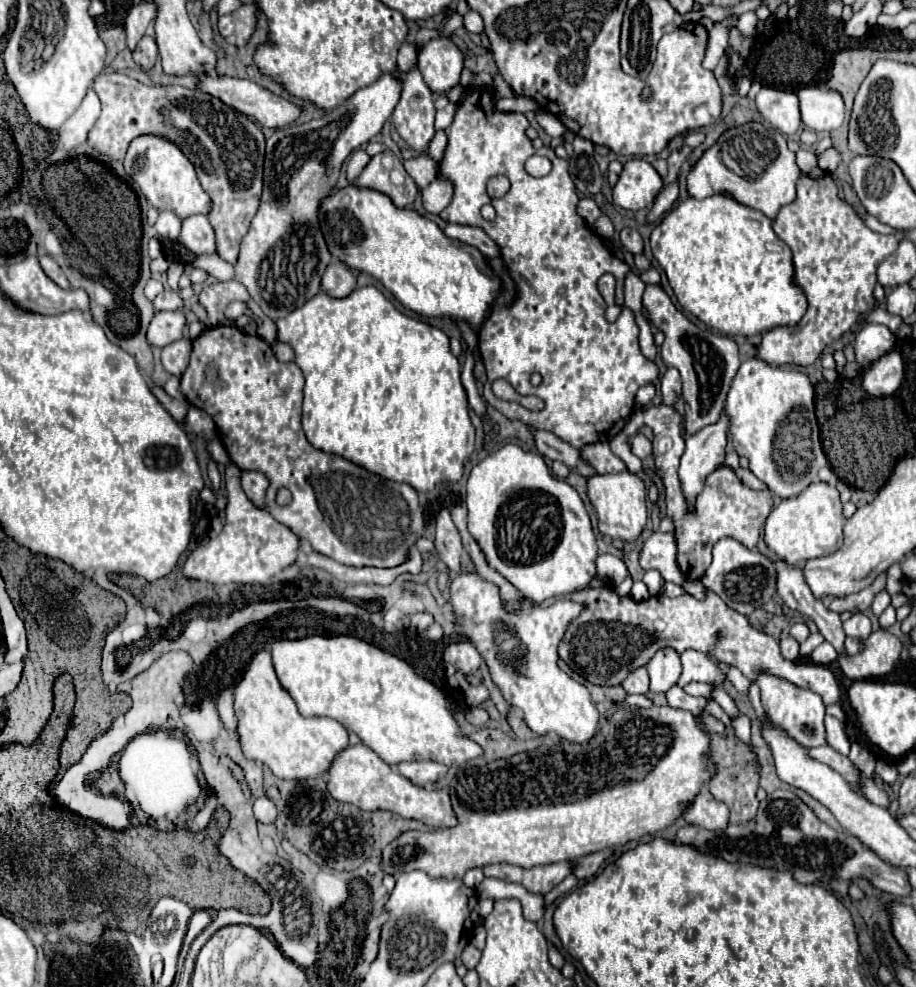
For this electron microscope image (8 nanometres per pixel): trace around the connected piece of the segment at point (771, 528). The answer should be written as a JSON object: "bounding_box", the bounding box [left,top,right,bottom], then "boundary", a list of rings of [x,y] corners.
{"bounding_box":[763,480,843,566],"boundary":[[[815,480],[799,496],[787,498],[781,504],[773,506],[771,514],[765,520],[763,540],[771,552],[791,566],[799,566],[805,560],[829,556],[843,546],[843,524],[841,500],[837,488]]]}

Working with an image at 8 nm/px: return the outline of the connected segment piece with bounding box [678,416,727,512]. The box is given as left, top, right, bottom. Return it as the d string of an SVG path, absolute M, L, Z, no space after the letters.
M721 416L715 426L705 426L699 434L685 438L685 452L680 459L678 476L687 510L695 510L695 498L711 472L723 466L727 444L727 418Z

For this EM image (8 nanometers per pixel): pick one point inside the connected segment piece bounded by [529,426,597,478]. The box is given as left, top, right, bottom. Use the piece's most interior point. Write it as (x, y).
(551, 446)

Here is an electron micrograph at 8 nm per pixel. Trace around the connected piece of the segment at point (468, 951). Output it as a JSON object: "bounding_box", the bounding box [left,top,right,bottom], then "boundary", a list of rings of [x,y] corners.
{"bounding_box":[461,944,481,970],"boundary":[[[469,944],[469,946],[463,950],[463,954],[461,954],[461,960],[463,960],[463,964],[465,964],[467,970],[475,968],[477,962],[479,962],[479,958],[481,958],[481,952],[479,952],[473,944]]]}

